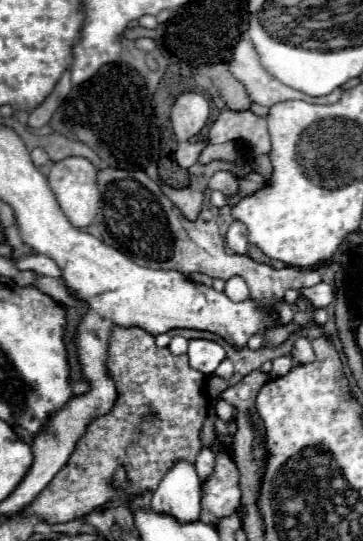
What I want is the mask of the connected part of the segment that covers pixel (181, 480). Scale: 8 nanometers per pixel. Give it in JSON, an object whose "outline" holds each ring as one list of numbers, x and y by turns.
{"outline":[[178,459,152,493,152,509,174,513,178,521,198,521,200,479,194,463]]}

